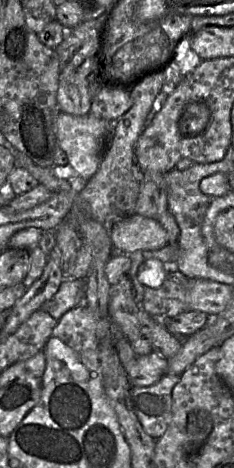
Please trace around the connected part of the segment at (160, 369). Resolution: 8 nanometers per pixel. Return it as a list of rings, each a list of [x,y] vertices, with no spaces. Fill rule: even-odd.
[[[157,352],[138,356],[128,372],[131,386],[144,387],[158,382],[166,373],[168,359]]]

